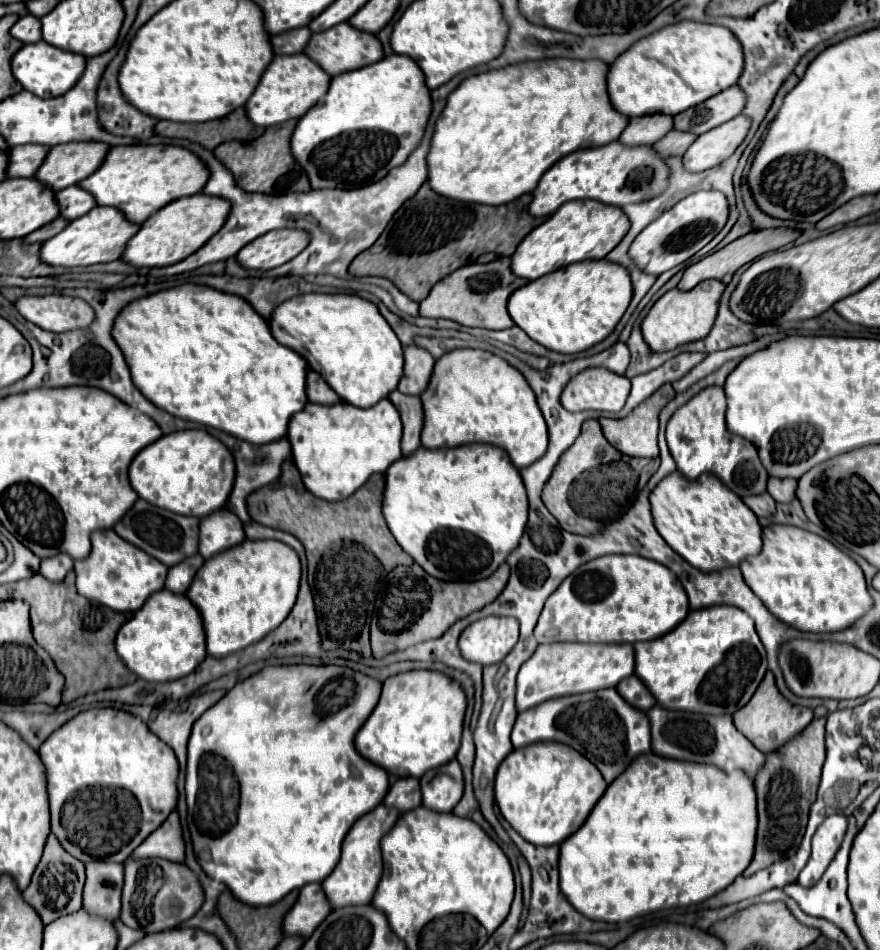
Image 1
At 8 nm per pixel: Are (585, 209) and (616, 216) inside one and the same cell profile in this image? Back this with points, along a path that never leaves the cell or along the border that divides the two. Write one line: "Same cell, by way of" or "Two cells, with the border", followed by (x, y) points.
Same cell, by way of (586, 224), (614, 217)

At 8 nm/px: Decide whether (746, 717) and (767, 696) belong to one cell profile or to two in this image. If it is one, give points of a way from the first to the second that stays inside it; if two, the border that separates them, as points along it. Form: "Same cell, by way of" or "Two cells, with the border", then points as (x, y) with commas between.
Same cell, by way of (757, 709)

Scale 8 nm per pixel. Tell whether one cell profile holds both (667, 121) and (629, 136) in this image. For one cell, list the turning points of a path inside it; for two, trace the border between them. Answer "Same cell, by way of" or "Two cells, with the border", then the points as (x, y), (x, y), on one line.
Same cell, by way of (648, 134)

